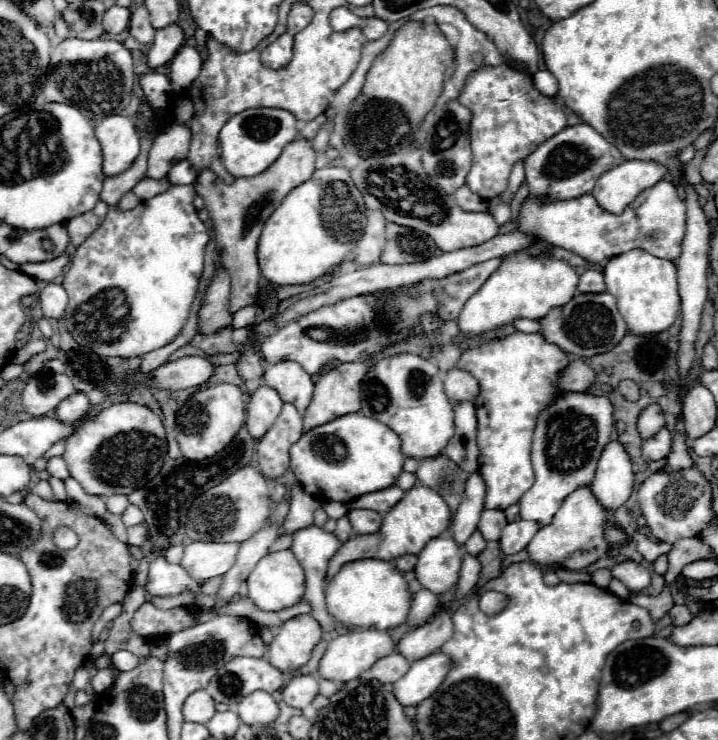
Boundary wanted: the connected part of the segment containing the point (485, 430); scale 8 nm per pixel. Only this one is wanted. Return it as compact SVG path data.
M519 331L469 347L461 353L457 369L471 373L481 385L473 403L477 411L479 473L483 473L487 481L487 509L507 509L533 485L529 457L533 429L539 413L563 395L559 389L559 375L569 361L571 357L567 357L567 353L543 341L539 333L527 335Z

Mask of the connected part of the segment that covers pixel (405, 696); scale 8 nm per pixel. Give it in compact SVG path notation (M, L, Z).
M435 651L423 659L413 661L409 671L399 681L393 683L393 693L397 701L403 707L421 705L427 697L431 697L431 693L439 689L449 669L451 659L441 651Z

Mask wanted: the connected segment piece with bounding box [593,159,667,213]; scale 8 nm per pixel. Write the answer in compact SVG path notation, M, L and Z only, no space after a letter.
M623 161L601 175L593 189L593 197L609 213L623 213L623 209L647 187L661 181L667 167L657 161Z

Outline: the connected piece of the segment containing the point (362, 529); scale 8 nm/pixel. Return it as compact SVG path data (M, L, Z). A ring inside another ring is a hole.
M351 509L347 513L349 521L351 521L351 527L357 535L367 535L367 533L377 533L379 531L379 525L383 521L383 517L375 511L369 511L369 509Z

